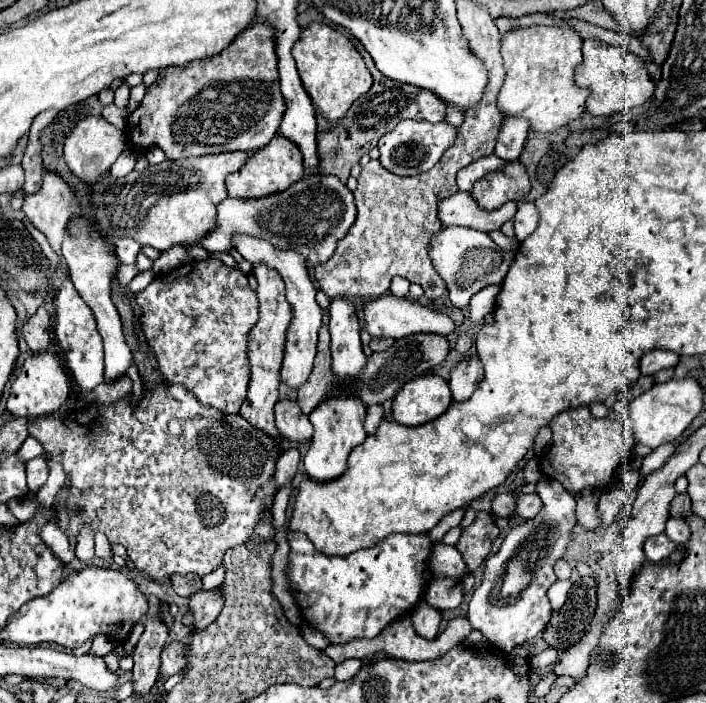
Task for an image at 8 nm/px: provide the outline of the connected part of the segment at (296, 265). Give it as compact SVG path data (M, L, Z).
M238 236L234 240L236 250L244 256L244 260L256 264L258 260L264 260L270 268L278 270L280 276L284 278L286 284L286 300L292 308L292 320L288 326L288 334L286 334L286 350L284 350L284 362L282 362L282 372L280 372L280 380L290 388L290 390L298 390L306 378L310 376L312 368L314 368L314 358L316 358L316 346L318 346L318 334L322 328L322 318L324 312L316 302L316 288L308 276L306 264L302 260L302 256L294 250L278 250L272 244L268 244L266 240L256 240L252 236Z

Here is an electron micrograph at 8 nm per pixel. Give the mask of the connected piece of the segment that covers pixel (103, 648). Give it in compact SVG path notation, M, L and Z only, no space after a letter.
M100 634L100 636L94 636L90 654L94 654L94 656L106 656L106 654L114 652L114 650L120 648L120 646L122 646L122 642L114 642L114 640L110 640L108 636Z

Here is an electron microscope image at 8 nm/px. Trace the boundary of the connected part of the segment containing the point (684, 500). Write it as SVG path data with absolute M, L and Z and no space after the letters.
M676 494L672 504L670 504L670 516L672 518L682 518L682 514L690 510L690 496L686 494Z

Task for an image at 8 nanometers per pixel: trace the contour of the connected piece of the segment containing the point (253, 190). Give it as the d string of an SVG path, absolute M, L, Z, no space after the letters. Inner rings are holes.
M278 134L270 144L266 144L266 148L256 150L238 172L232 172L230 176L226 176L226 188L228 188L228 194L234 198L256 198L256 196L282 192L302 176L304 176L302 152L298 152L298 146L292 144L292 140L286 140Z

